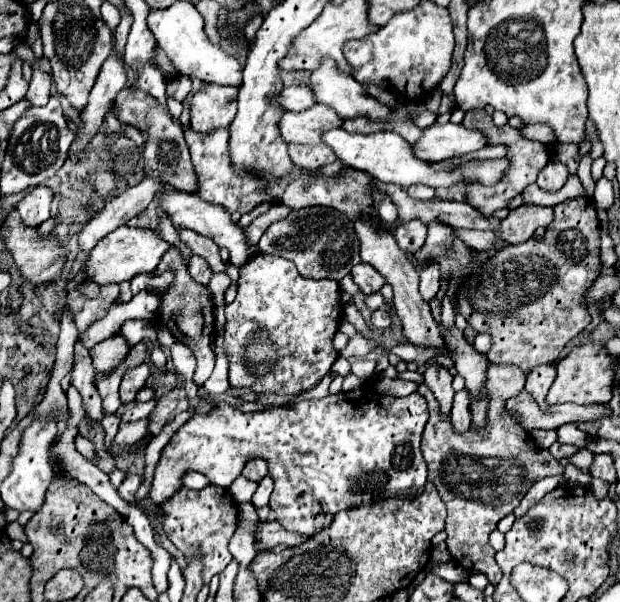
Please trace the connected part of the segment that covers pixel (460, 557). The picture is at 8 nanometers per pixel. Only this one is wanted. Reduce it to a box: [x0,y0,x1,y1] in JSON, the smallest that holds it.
[418,364,564,584]

